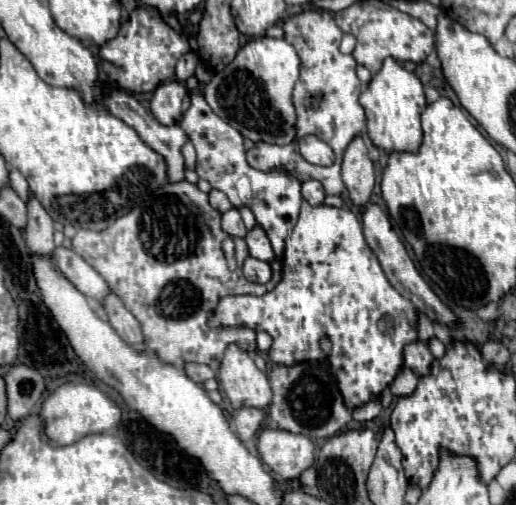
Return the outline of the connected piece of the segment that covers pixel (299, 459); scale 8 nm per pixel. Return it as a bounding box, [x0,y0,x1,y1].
[258,428,314,478]

